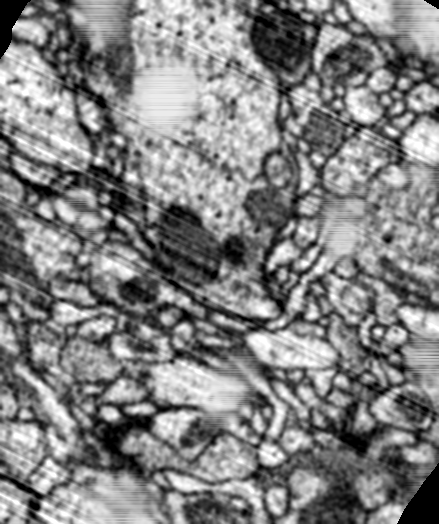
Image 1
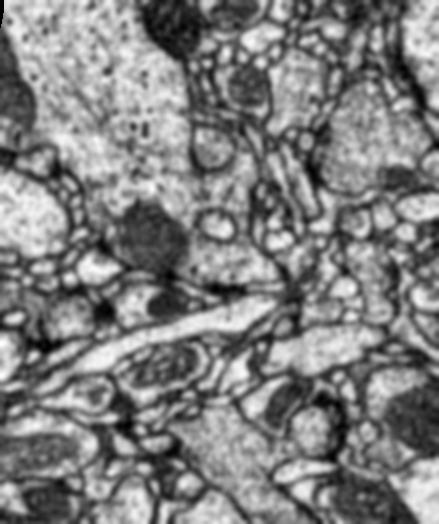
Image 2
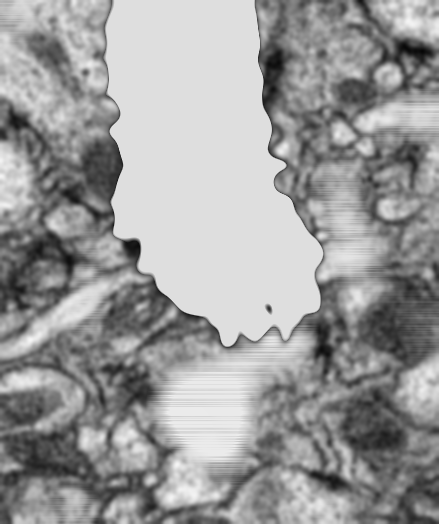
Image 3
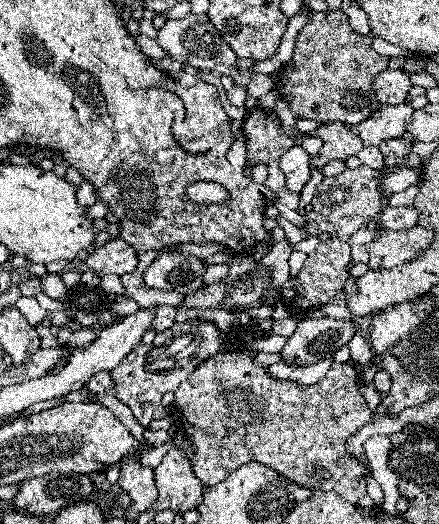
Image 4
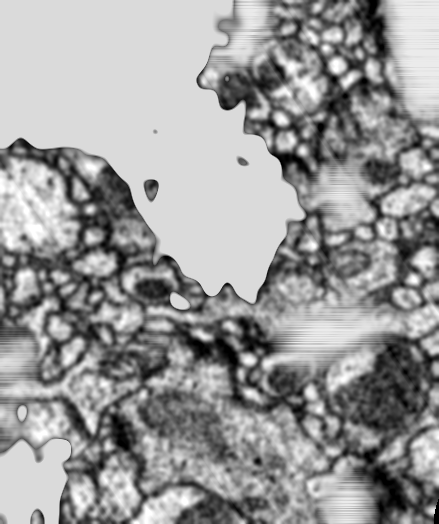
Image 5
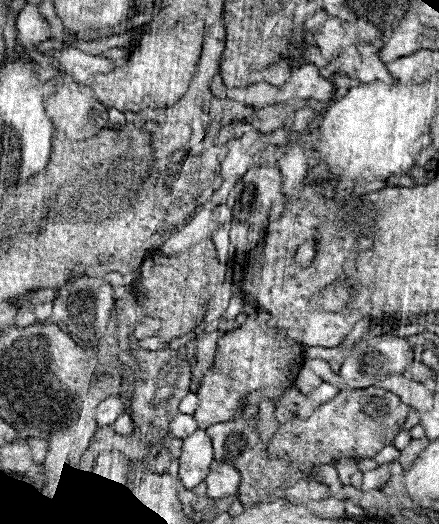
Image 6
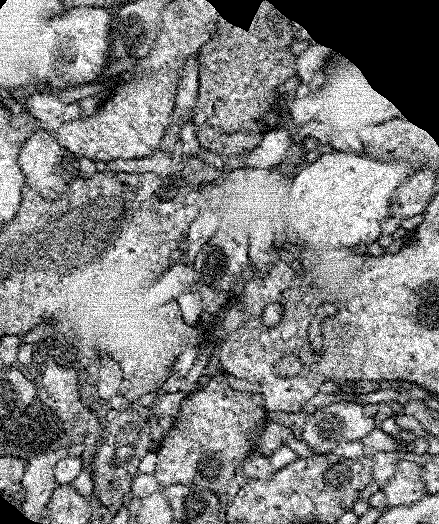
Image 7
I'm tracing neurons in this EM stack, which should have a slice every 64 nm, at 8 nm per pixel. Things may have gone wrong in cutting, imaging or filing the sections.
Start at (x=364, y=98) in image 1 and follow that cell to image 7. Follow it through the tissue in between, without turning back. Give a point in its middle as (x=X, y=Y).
(x=404, y=488)

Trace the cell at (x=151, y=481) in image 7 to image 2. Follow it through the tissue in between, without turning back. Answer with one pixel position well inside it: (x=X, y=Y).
(x=406, y=232)

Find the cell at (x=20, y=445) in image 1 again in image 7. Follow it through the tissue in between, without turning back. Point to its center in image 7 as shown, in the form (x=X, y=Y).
(x=49, y=168)

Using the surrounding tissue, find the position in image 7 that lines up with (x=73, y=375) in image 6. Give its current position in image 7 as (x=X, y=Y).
(x=53, y=395)

